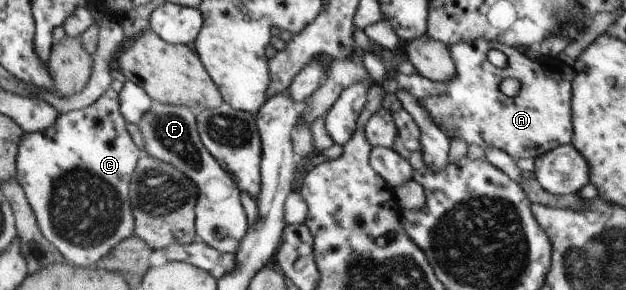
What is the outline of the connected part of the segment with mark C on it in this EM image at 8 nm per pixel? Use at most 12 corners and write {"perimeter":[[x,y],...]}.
{"perimeter":[[109,87],[25,134],[43,236],[81,268],[133,234],[141,151]]}

